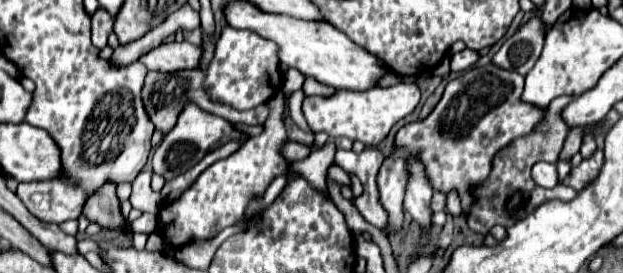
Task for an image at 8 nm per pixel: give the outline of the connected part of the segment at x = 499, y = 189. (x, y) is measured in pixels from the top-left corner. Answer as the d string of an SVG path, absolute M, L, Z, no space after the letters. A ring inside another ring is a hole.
M556 98L554 102L550 102L548 106L548 112L546 112L546 120L542 122L542 126L538 126L538 130L526 138L518 138L516 142L512 142L506 150L500 150L494 158L494 166L492 166L492 172L490 172L490 178L478 186L478 202L474 204L474 210L470 212L470 218L468 218L468 226L474 230L474 232L480 232L480 234L488 234L492 226L496 224L502 224L506 228L514 226L518 220L526 218L528 214L532 214L540 204L548 202L548 200L554 200L554 198L560 198L564 202L568 200L574 200L574 196L578 196L578 192L574 188L568 188L568 186L556 186L556 188L540 188L534 184L534 180L530 178L530 168L540 162L540 160L546 160L546 162L556 162L558 160L558 154L566 142L566 136L568 136L568 128L562 120L562 110L566 108L566 104L570 104L574 98Z

